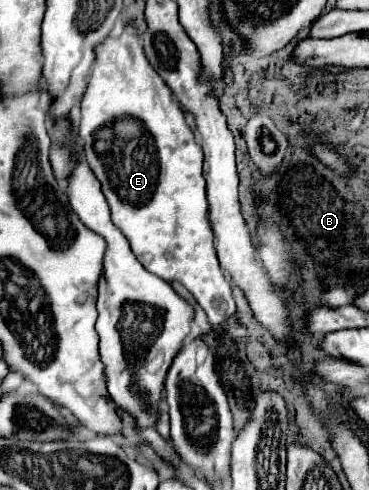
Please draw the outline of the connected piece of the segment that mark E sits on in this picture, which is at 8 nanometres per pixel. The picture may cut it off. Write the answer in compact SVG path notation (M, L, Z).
M127 26L119 38L107 38L95 52L95 68L81 102L79 136L85 144L85 160L101 182L111 208L111 220L129 238L133 254L145 270L167 282L177 280L189 290L199 290L191 292L193 298L205 310L211 326L221 326L235 314L235 300L213 248L213 232L207 220L203 151L195 146L195 136L185 122L181 106L173 102L169 86L149 66L135 28Z

